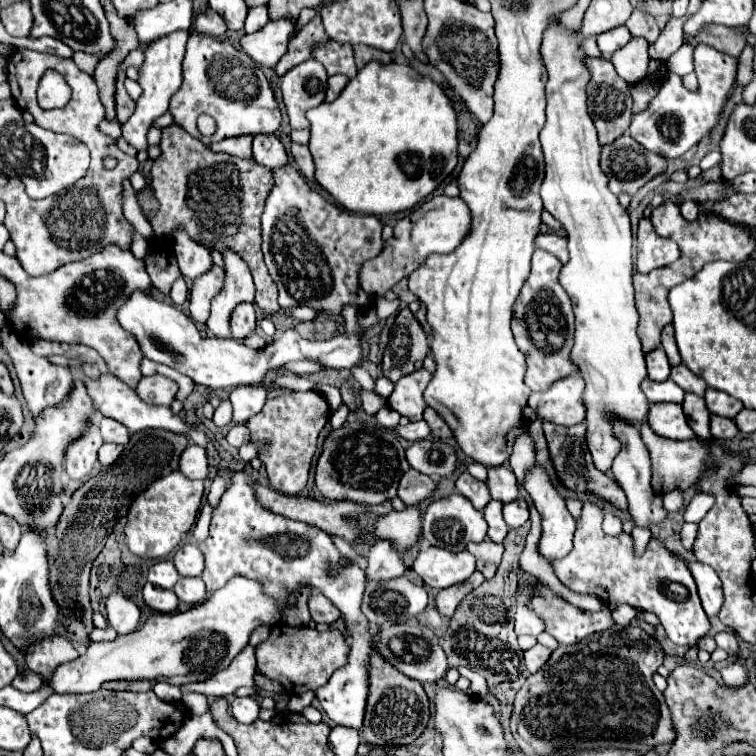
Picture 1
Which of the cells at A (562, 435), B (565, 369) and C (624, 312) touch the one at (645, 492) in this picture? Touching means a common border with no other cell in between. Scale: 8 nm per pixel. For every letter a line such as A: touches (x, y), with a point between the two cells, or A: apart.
A: touches (621, 489)
B: apart
C: touches (617, 437)

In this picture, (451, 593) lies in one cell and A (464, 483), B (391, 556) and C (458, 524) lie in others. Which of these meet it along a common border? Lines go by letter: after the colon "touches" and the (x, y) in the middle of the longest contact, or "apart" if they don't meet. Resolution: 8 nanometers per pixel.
A: apart
B: apart
C: apart

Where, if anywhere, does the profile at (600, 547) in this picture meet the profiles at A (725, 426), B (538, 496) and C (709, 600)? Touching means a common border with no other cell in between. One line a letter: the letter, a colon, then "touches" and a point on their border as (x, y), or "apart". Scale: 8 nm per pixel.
A: apart
B: touches (572, 543)
C: touches (697, 590)

